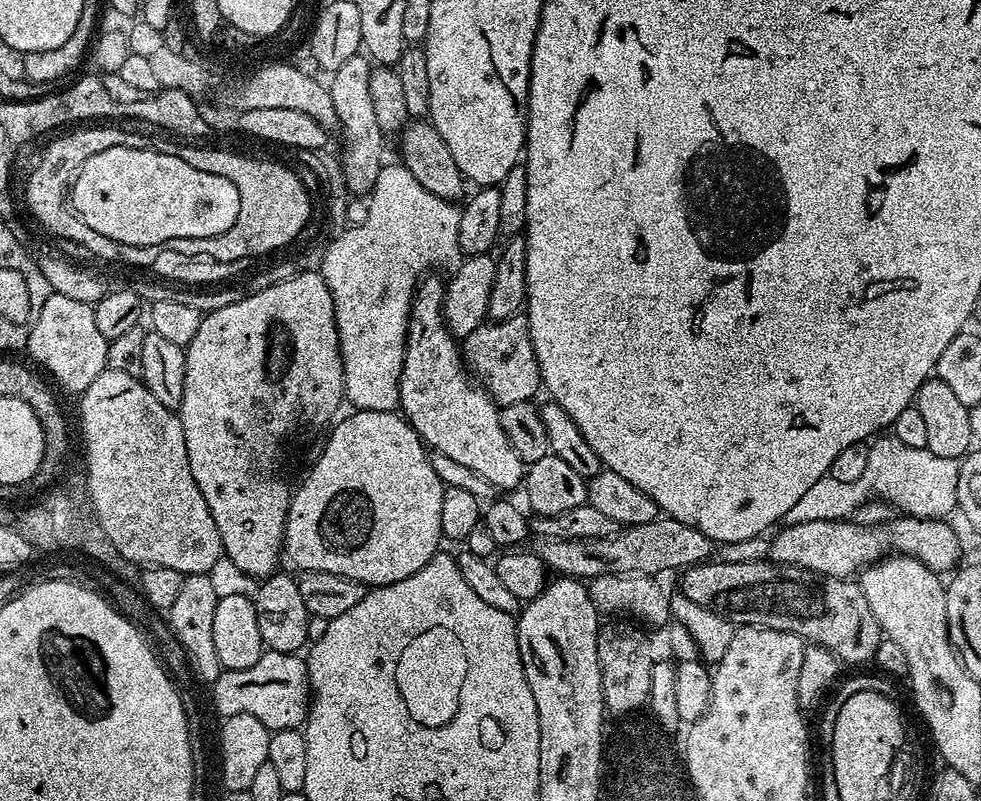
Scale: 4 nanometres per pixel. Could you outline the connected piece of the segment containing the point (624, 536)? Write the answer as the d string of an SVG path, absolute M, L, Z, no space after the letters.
M658 518L654 522L633 524L617 531L615 536L606 538L544 538L537 544L540 545L535 545L536 555L542 558L542 562L553 573L579 578L584 582L591 582L597 576L624 573L656 578L660 576L659 572L679 573L694 564L711 561L714 556L714 541L709 536L702 534L702 530L694 526L686 526L686 522L678 522L671 518Z

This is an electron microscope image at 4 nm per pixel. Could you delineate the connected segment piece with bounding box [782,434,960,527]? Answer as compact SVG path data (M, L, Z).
M891 434L875 437L868 448L869 461L866 462L865 473L858 478L858 481L840 482L833 476L823 476L790 506L784 515L783 525L788 527L800 525L802 522L849 519L854 510L869 501L871 496L878 496L880 498L877 499L884 499L897 511L920 519L944 518L948 516L947 512L957 511L960 460L938 458L928 448L905 446Z

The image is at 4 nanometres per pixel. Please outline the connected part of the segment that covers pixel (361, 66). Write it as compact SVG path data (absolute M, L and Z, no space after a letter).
M357 54L346 58L327 81L330 98L334 98L334 110L338 110L339 131L344 132L344 184L356 196L367 197L385 163L384 140L386 133L378 126L374 105L370 98L370 74L373 65L369 57Z

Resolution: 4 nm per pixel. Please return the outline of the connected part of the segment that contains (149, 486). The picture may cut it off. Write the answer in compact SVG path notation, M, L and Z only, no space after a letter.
M104 369L88 389L79 397L80 400L80 432L84 435L84 472L88 486L88 496L92 499L92 509L100 520L102 530L114 542L118 554L129 560L133 566L166 566L170 570L178 570L184 576L205 575L214 566L214 562L222 559L222 545L218 526L214 526L214 517L210 515L210 506L206 506L206 498L202 498L202 490L198 490L198 482L194 482L194 474L190 474L190 458L186 458L186 438L182 430L179 415L173 409L162 406L154 394L144 385L139 376L132 376L121 371Z

